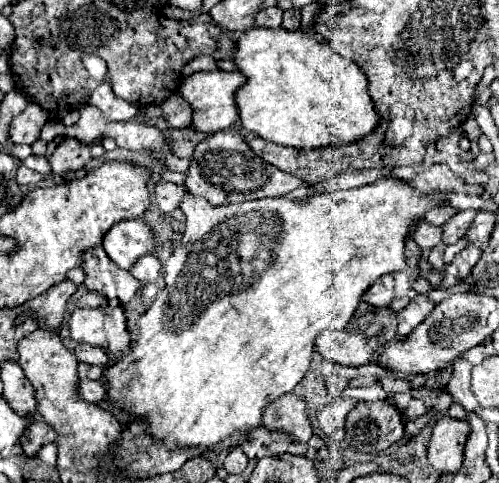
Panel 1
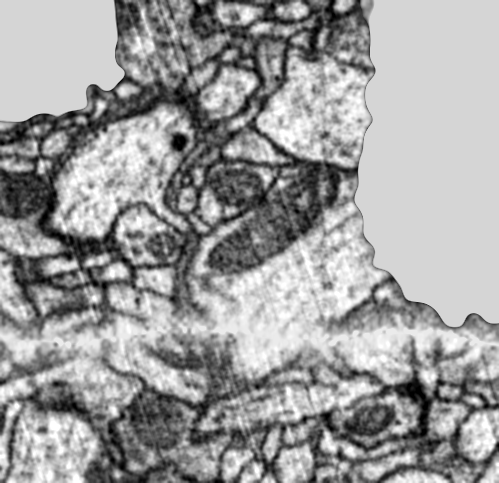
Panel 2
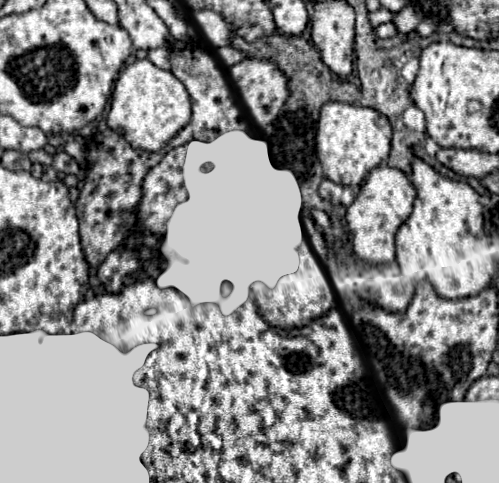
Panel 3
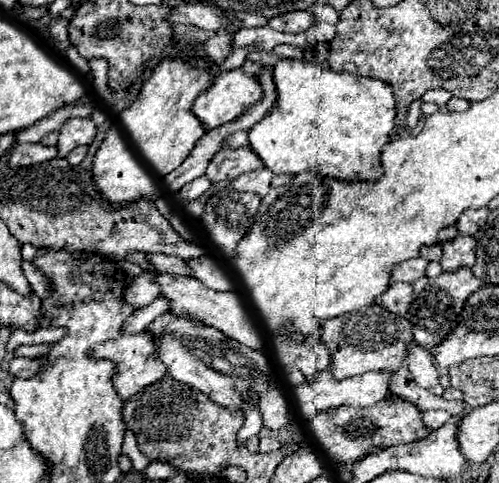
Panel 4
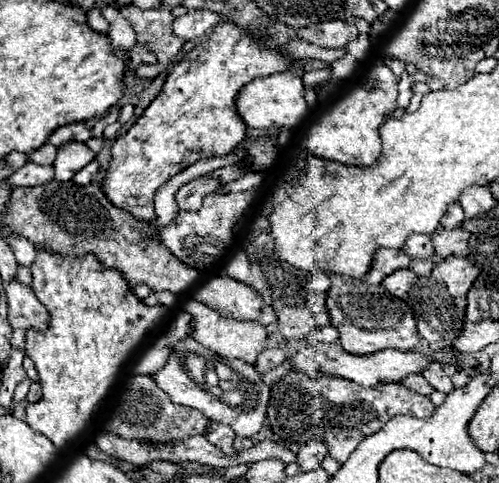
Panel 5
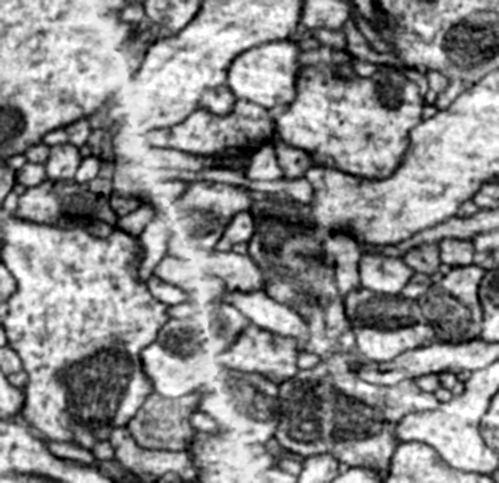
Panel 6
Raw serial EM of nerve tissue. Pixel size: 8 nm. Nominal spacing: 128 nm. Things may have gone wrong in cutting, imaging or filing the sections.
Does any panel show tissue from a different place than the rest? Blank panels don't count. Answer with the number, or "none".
3

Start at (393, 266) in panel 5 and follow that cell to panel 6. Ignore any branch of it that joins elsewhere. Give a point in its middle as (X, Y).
(379, 274)

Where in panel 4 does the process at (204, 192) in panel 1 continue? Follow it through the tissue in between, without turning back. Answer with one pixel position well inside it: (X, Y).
(228, 216)

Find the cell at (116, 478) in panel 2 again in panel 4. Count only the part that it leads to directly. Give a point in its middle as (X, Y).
(156, 471)

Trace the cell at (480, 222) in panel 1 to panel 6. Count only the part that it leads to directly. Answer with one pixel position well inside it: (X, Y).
(453, 253)

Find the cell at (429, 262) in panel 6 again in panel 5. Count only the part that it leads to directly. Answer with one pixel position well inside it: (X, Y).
(420, 247)

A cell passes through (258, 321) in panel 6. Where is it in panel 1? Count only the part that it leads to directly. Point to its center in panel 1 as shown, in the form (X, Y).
(147, 269)

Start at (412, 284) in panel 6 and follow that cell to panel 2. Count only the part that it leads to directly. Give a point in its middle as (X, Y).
(395, 294)

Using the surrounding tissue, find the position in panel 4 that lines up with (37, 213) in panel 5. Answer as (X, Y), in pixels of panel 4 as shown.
(34, 194)

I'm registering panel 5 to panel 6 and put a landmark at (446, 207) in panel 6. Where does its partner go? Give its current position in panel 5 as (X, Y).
(436, 204)

